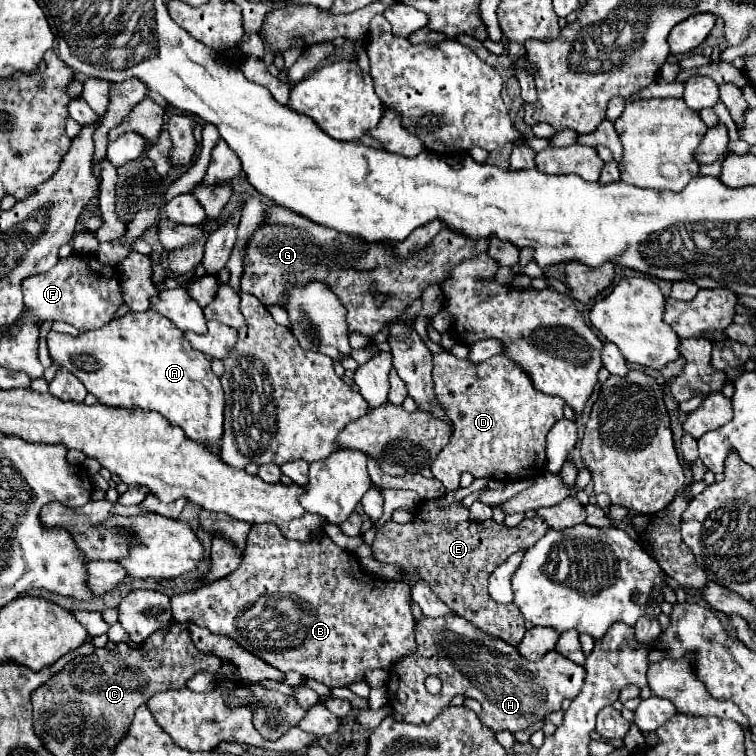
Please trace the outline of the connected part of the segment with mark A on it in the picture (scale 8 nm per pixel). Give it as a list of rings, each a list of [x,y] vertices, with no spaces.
[[[158,311],[126,313],[102,329],[76,337],[50,331],[48,351],[52,361],[74,373],[100,403],[158,411],[170,423],[178,423],[190,439],[220,447],[224,425],[220,377],[210,369],[210,361],[186,341],[184,333]]]

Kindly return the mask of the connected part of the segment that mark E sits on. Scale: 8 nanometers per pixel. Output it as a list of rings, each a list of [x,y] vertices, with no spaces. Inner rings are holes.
[[[426,499],[420,503],[410,523],[400,525],[386,521],[376,533],[372,551],[378,561],[398,565],[406,585],[414,587],[414,581],[426,581],[436,597],[442,599],[456,615],[464,617],[484,633],[510,645],[518,645],[526,633],[524,617],[518,607],[496,603],[490,597],[488,577],[512,553],[520,547],[532,547],[546,531],[548,525],[540,517],[524,519],[516,527],[506,527],[494,519],[474,523],[468,519],[468,507],[460,501],[438,507],[438,499]]]

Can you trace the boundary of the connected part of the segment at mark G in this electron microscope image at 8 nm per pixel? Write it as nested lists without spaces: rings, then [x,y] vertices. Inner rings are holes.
[[[274,205],[266,211],[266,223],[248,243],[240,289],[258,297],[264,305],[282,305],[282,287],[286,283],[306,283],[312,279],[324,281],[348,309],[348,329],[372,337],[386,321],[392,321],[420,297],[426,285],[442,285],[442,281],[450,277],[454,265],[460,265],[486,249],[488,241],[470,241],[468,237],[442,229],[426,249],[410,259],[398,261],[384,243],[366,243],[356,237],[346,237],[346,233],[326,229],[290,209]],[[372,291],[388,293],[392,299],[382,307],[376,307]]]

